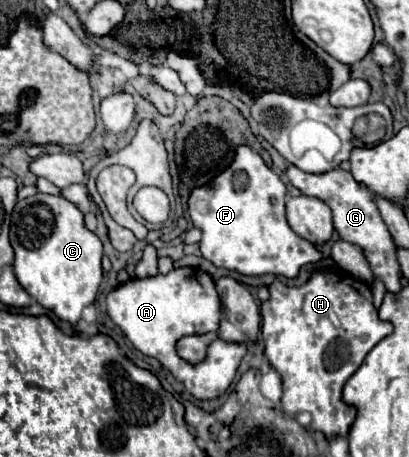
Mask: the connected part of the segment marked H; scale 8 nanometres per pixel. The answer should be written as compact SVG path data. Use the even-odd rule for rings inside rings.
M326 271L314 273L304 285L288 287L282 281L274 281L270 287L270 299L262 303L262 337L266 341L266 357L272 367L282 375L284 395L282 409L288 415L308 411L312 415L312 429L332 435L346 435L356 419L356 407L342 401L342 387L348 377L360 367L366 353L386 335L392 333L392 323L378 319L378 311L372 305L372 291L366 283L354 283L346 275L334 275Z

